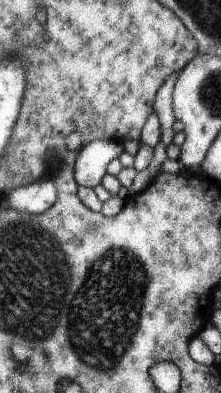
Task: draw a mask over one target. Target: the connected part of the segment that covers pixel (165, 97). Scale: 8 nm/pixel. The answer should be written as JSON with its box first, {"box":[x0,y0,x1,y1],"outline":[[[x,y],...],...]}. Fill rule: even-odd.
{"box":[151,72,178,147],"outline":[[[173,72],[164,79],[164,82],[156,91],[153,105],[151,106],[159,122],[159,129],[161,132],[159,141],[164,147],[172,142],[173,136],[175,135],[172,125],[176,119],[173,117],[171,94],[177,78],[178,73]]]}

